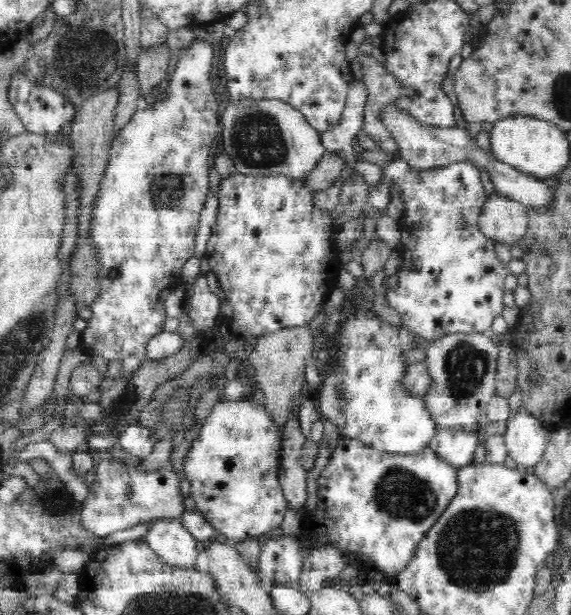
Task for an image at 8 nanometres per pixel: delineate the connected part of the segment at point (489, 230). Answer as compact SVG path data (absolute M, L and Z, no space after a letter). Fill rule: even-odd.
M494 194L483 205L482 215L478 217L478 228L494 242L514 245L527 231L528 220L527 209L521 203Z

